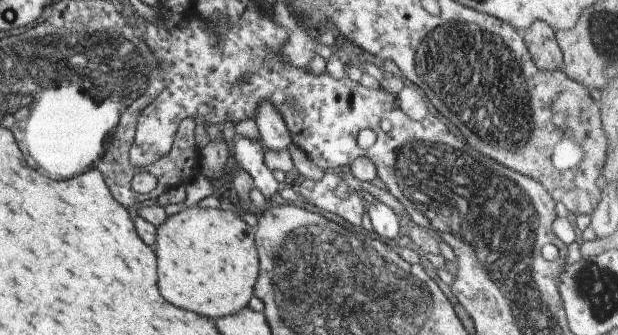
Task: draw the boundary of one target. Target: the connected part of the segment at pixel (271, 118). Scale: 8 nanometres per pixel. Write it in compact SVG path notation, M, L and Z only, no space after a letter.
M259 101L255 109L254 122L257 126L258 137L266 151L283 151L291 143L291 135L285 127L275 105L269 101Z

